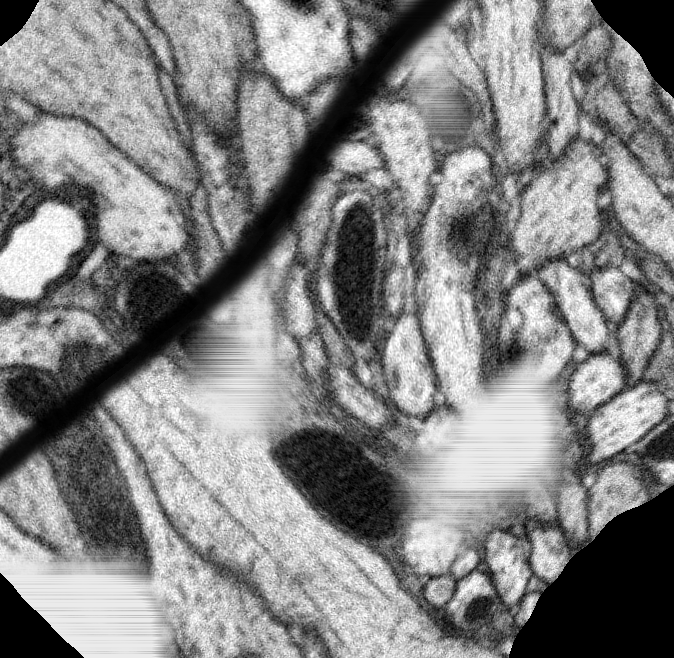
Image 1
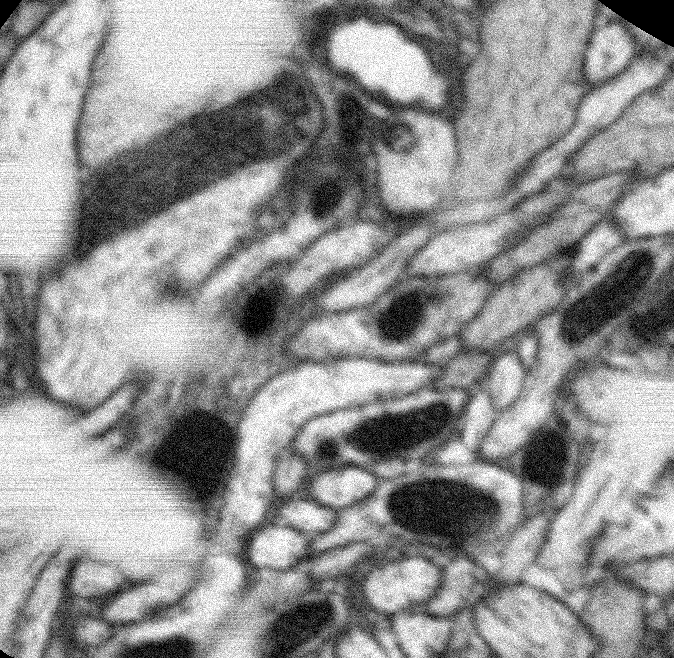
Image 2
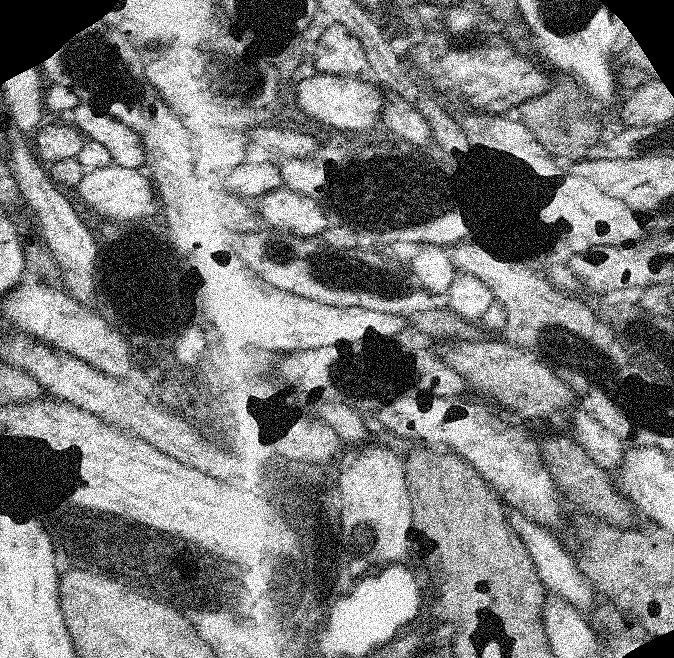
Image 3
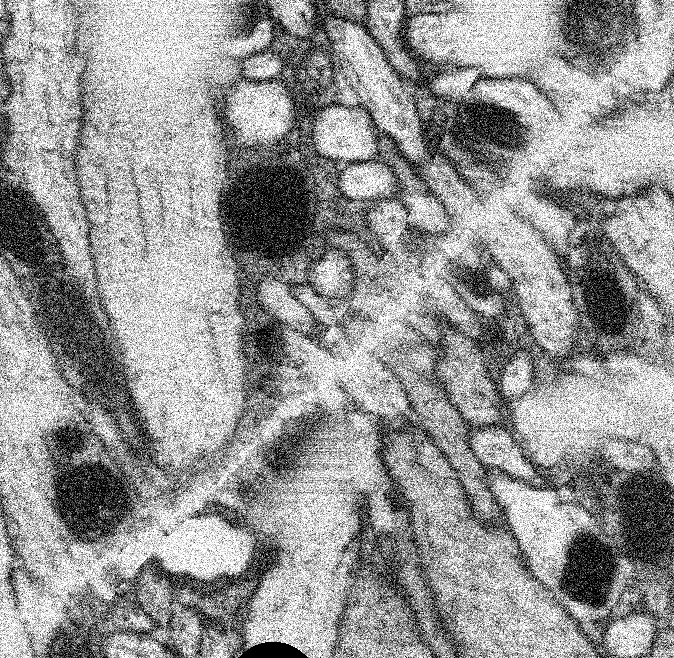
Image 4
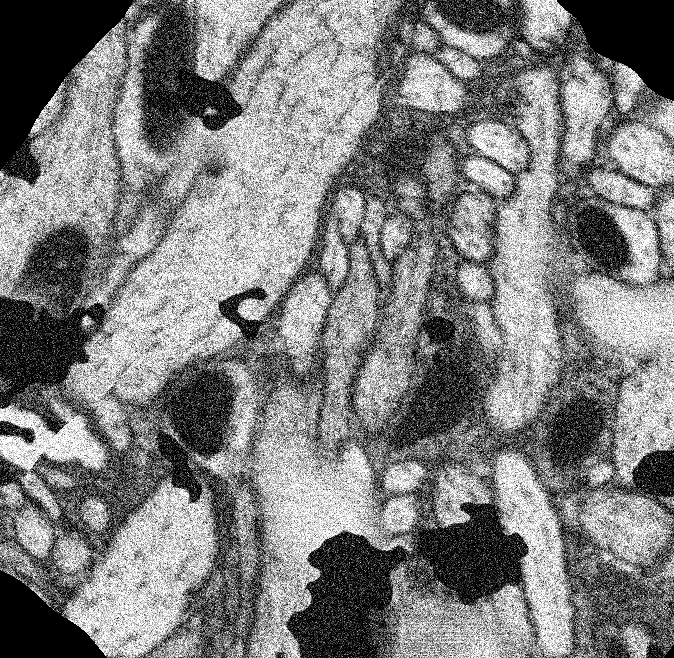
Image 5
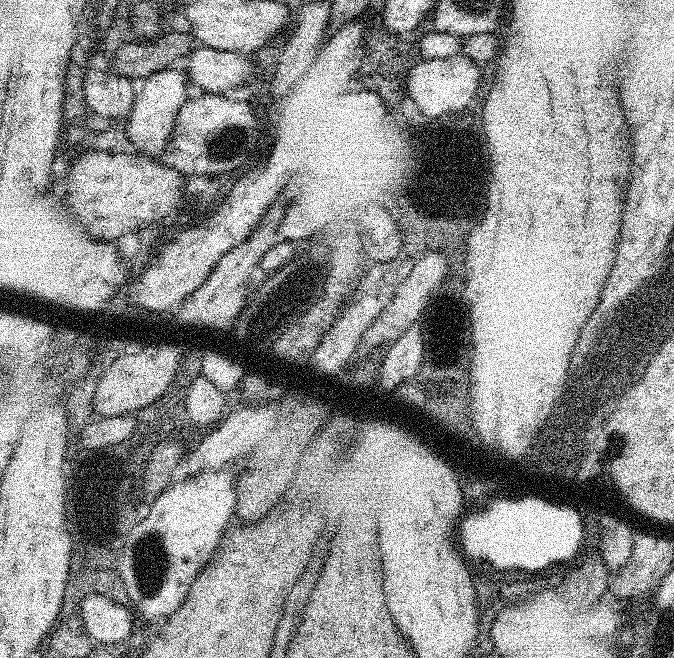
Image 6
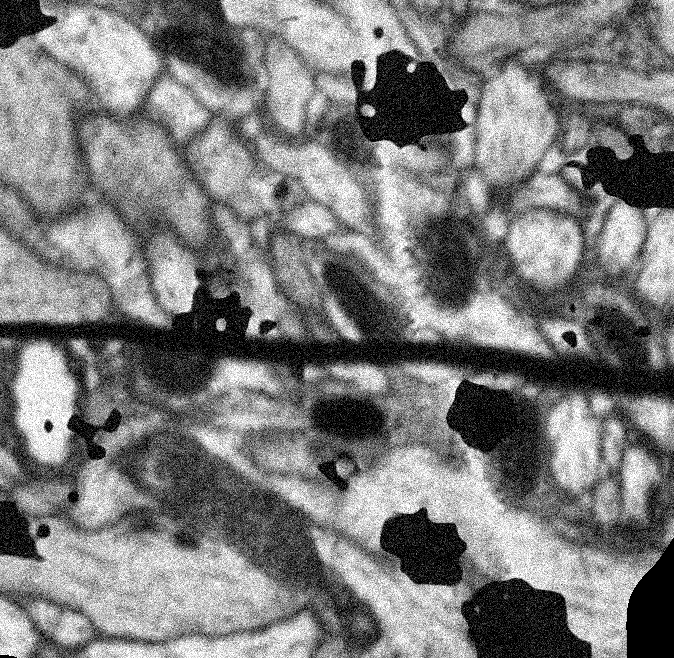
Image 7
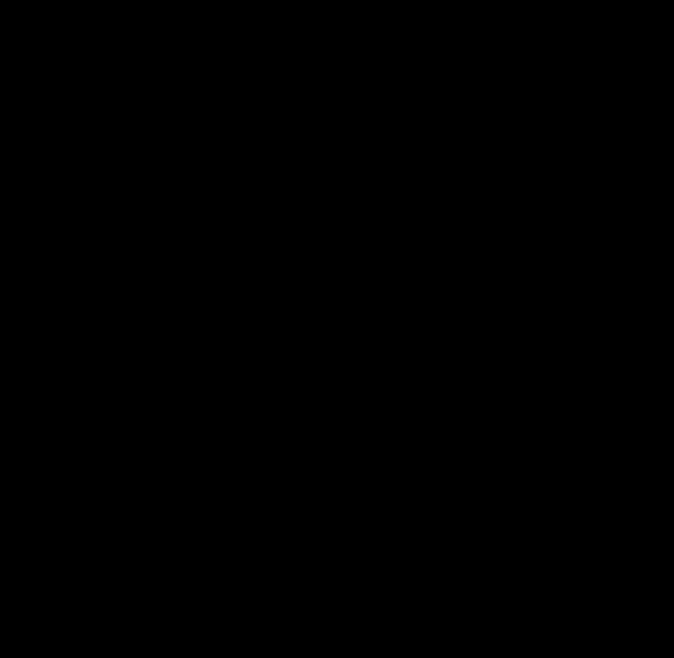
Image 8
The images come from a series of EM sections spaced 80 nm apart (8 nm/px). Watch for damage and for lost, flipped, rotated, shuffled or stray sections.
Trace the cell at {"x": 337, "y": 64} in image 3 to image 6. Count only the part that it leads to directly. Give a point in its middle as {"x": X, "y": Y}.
{"x": 108, "y": 93}

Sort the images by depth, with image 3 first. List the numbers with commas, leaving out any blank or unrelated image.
3, 2, 7, 1, 6, 4, 5

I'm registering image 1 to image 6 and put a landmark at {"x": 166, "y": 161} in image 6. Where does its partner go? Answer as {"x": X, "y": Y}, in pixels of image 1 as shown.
{"x": 537, "y": 289}

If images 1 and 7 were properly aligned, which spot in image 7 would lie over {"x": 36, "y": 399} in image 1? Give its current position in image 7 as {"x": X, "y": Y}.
{"x": 144, "y": 525}

